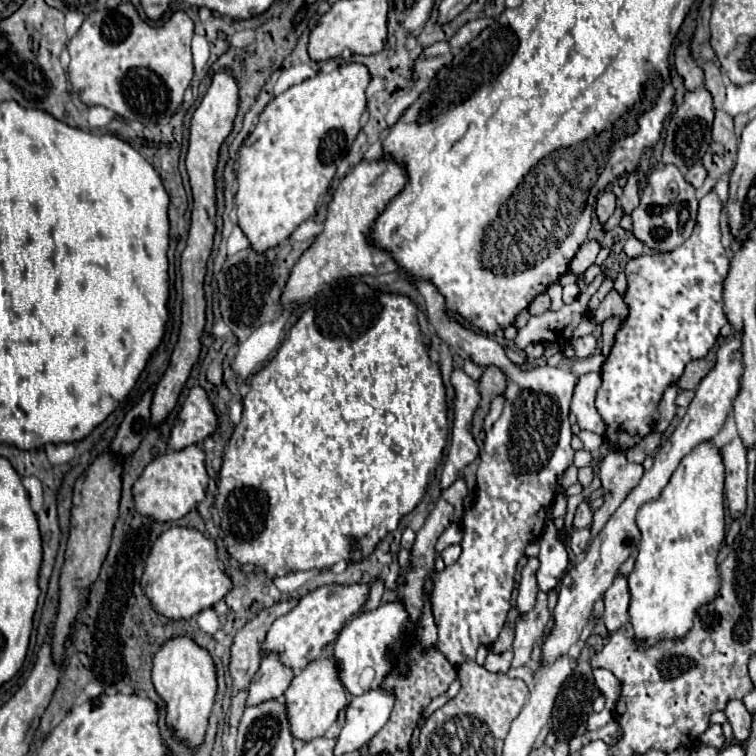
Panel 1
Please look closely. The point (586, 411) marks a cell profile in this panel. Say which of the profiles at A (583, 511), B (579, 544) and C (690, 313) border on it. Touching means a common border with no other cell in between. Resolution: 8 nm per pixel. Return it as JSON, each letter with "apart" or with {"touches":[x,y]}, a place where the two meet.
{"A":"apart","B":"apart","C":{"touches":[597,408]}}

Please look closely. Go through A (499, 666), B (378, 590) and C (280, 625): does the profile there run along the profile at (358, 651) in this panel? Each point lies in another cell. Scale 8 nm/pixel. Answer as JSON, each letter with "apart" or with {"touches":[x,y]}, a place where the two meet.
{"A":"apart","B":{"touches":[371,608]},"C":{"touches":[342,629]}}

